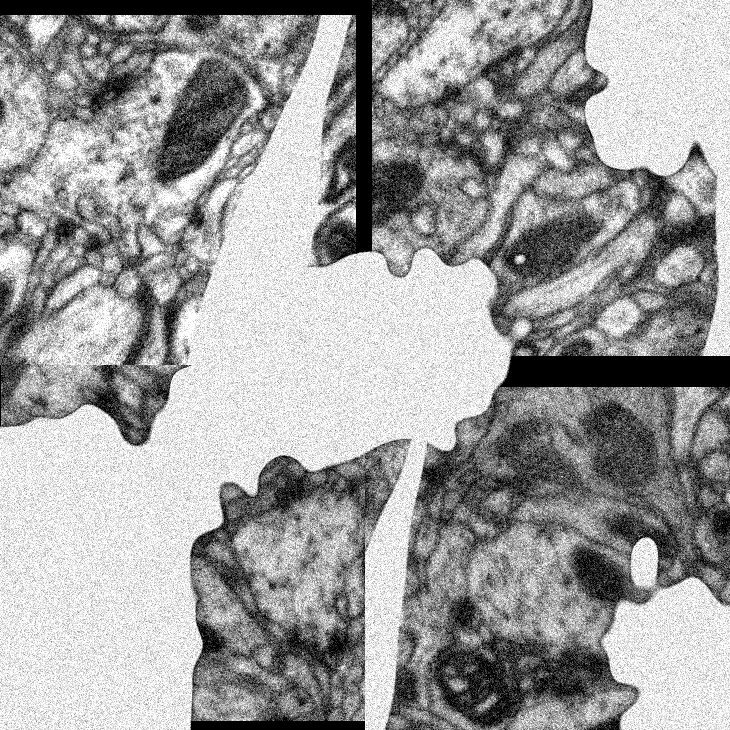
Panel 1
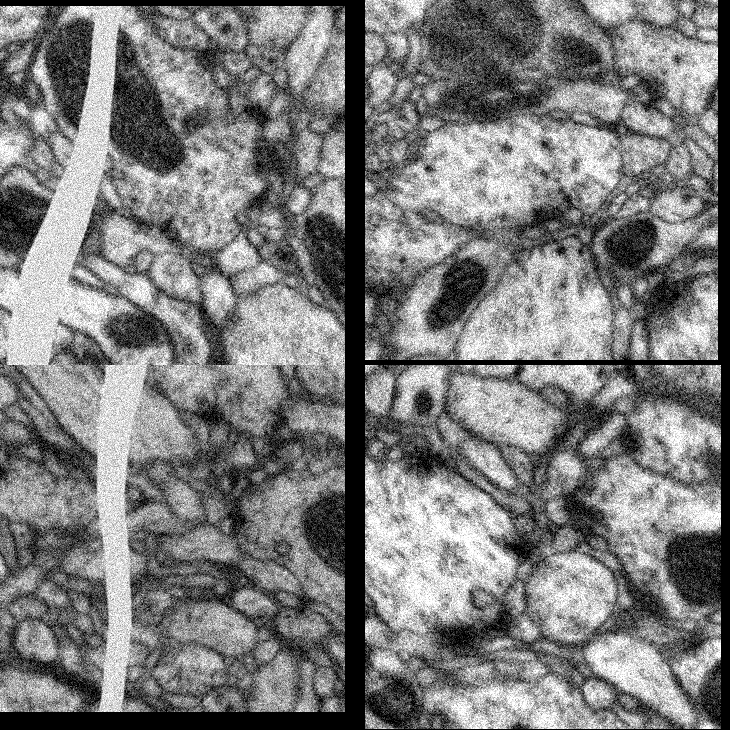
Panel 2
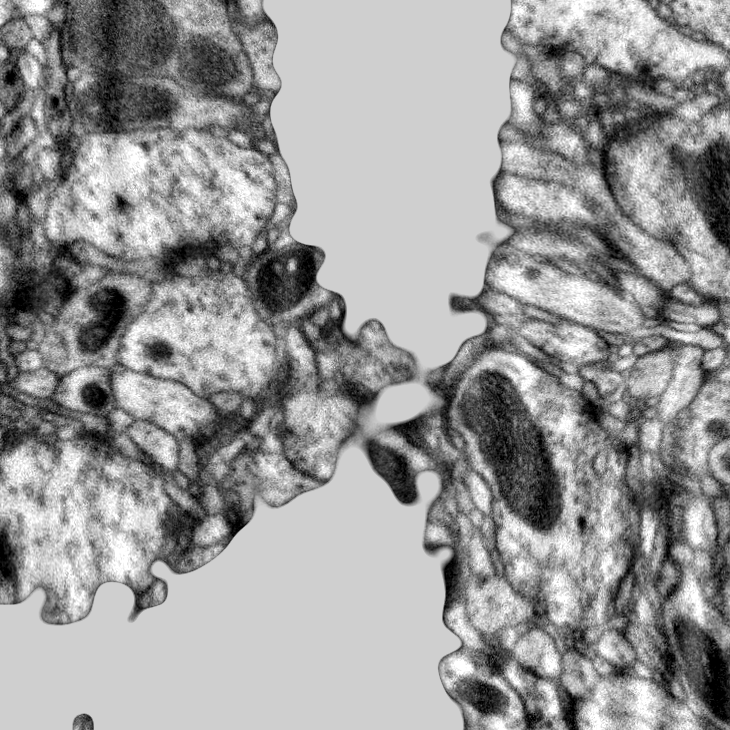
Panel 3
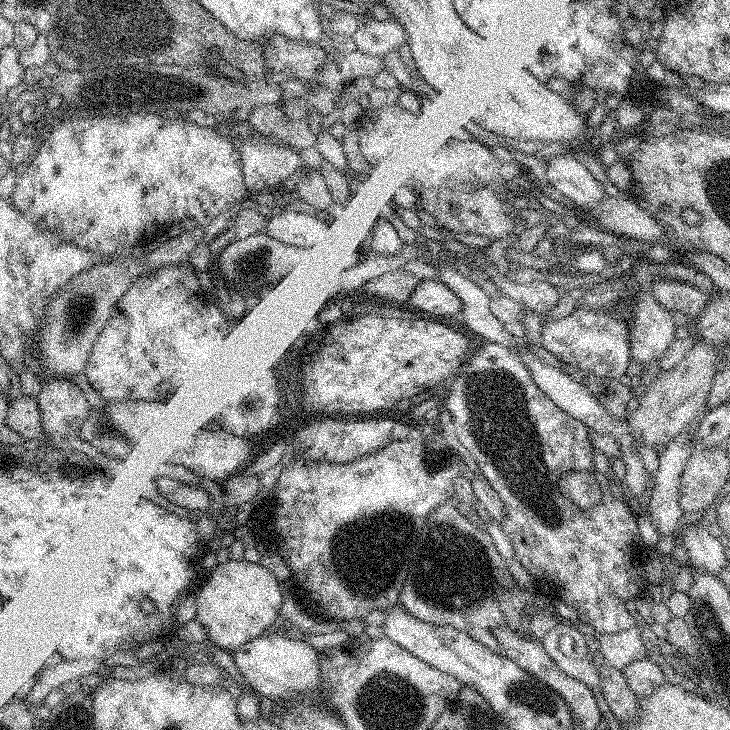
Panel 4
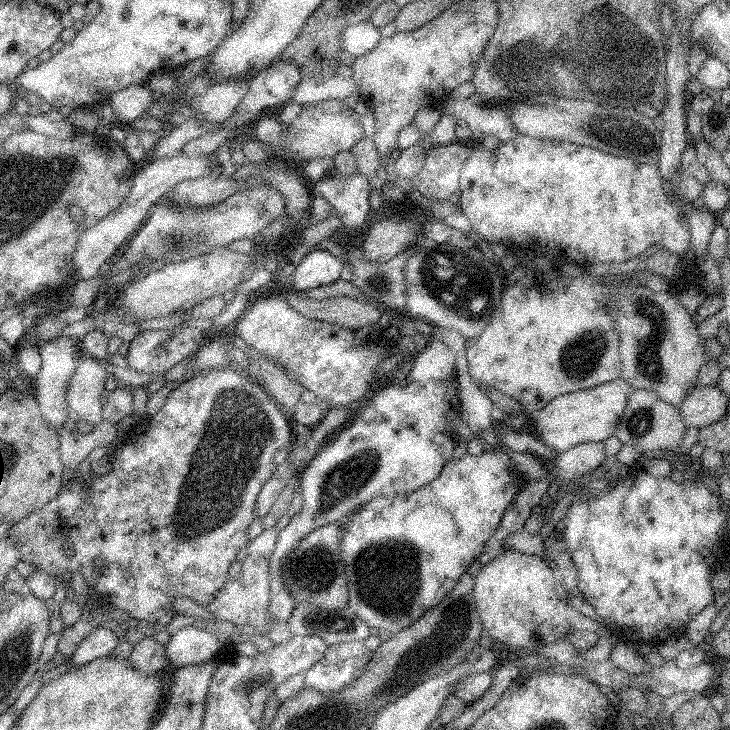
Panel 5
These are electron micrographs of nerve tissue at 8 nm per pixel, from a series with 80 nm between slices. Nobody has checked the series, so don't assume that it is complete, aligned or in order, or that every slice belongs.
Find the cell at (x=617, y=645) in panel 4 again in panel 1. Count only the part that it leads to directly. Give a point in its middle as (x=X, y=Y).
(x=71, y=287)

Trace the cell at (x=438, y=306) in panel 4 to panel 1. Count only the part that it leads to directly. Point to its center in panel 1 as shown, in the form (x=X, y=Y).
(x=684, y=264)

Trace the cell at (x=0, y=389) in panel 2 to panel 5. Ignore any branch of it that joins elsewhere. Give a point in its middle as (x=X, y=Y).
(x=358, y=40)

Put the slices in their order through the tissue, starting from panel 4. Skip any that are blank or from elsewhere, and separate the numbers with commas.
4, 2, 3, 5, 1

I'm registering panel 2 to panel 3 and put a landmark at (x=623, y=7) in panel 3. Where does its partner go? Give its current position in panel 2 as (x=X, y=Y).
(x=252, y=365)

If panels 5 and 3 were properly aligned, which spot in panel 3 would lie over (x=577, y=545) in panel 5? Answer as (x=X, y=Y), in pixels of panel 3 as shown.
(x=148, y=533)

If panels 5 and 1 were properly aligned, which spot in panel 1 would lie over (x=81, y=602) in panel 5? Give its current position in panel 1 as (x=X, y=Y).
(x=71, y=238)

